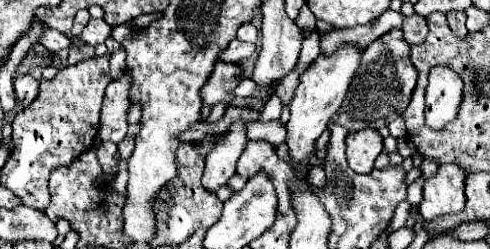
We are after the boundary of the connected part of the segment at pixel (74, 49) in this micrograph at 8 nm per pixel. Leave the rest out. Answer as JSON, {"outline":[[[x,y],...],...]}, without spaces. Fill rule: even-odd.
{"outline":[[[83,43],[83,45],[71,45],[69,47],[69,63],[71,65],[81,63],[81,61],[93,57],[93,55],[95,55],[95,49],[91,45],[87,45],[87,43]]]}

